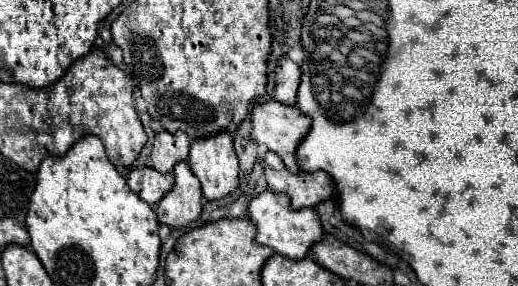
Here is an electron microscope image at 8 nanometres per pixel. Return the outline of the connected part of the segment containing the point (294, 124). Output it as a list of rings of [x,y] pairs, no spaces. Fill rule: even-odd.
[[[265,101],[265,103],[259,103],[259,105],[253,107],[251,119],[253,119],[251,135],[253,135],[255,143],[265,145],[269,151],[277,153],[291,173],[299,173],[301,169],[297,165],[295,153],[297,153],[299,143],[303,141],[303,137],[311,129],[311,117],[301,113],[297,105],[285,105],[285,103],[279,103],[279,101]]]

